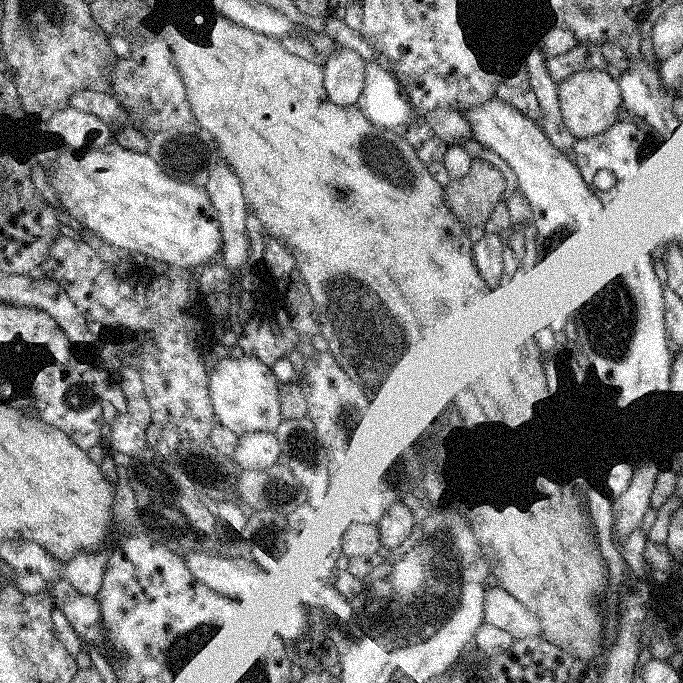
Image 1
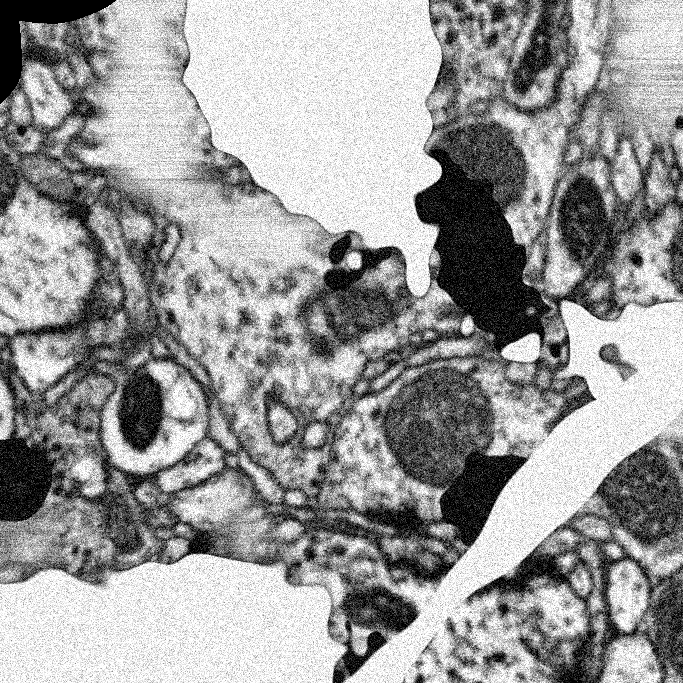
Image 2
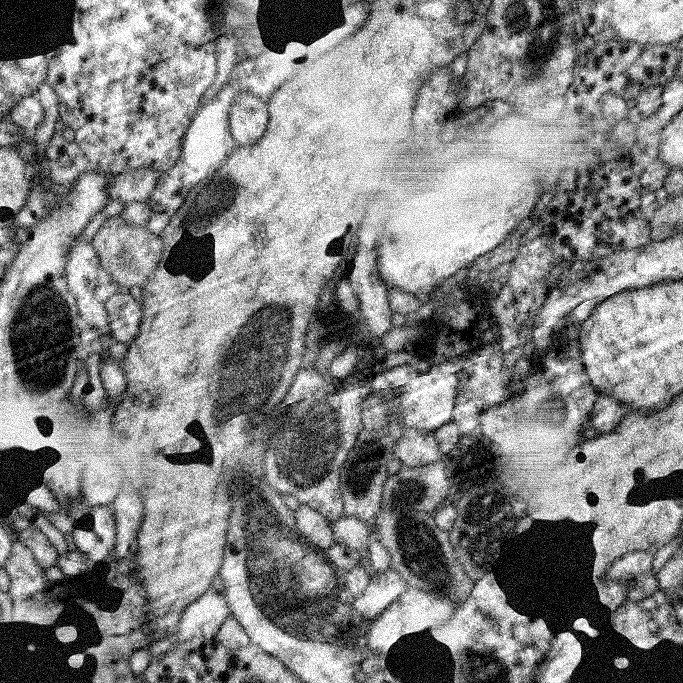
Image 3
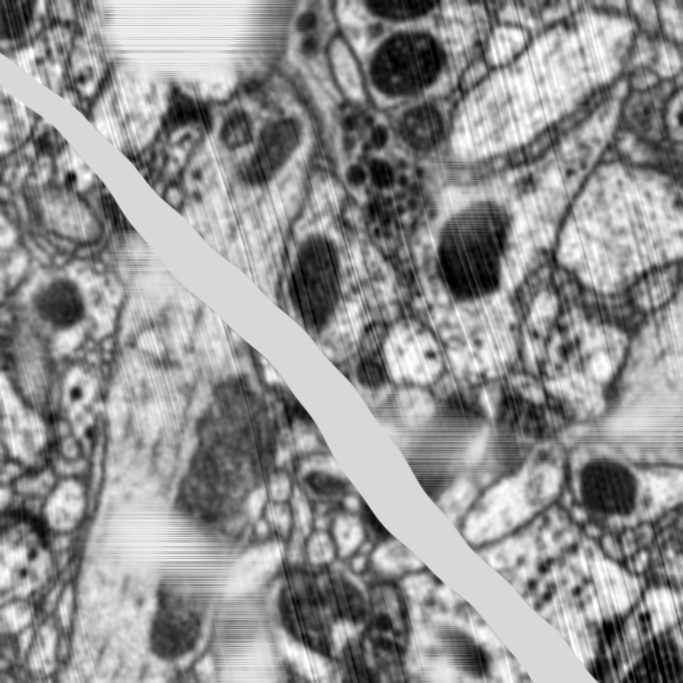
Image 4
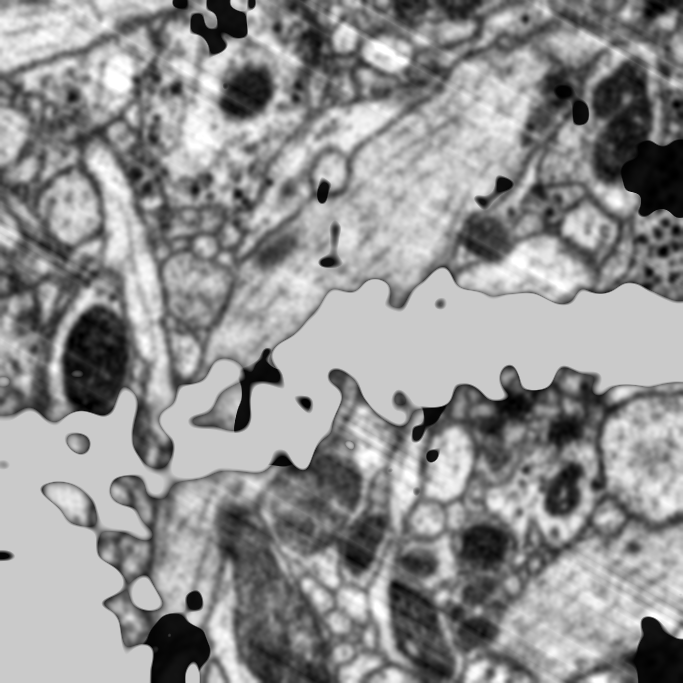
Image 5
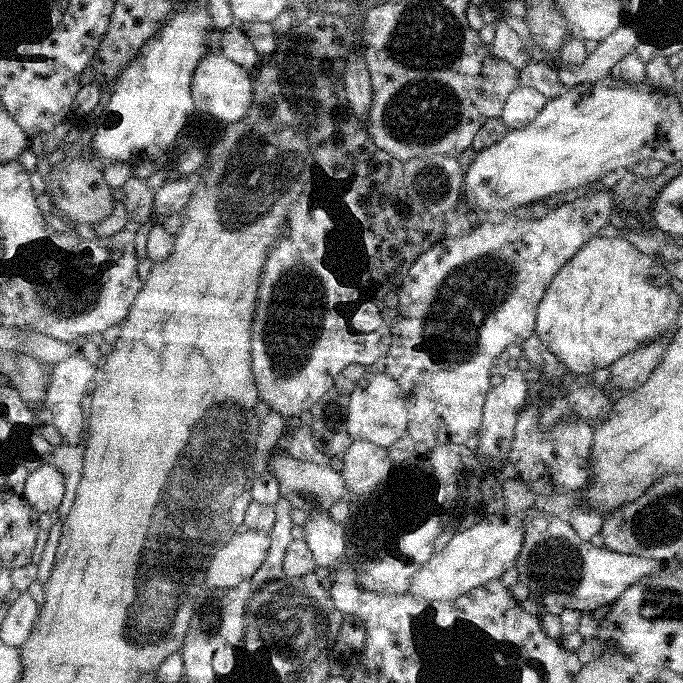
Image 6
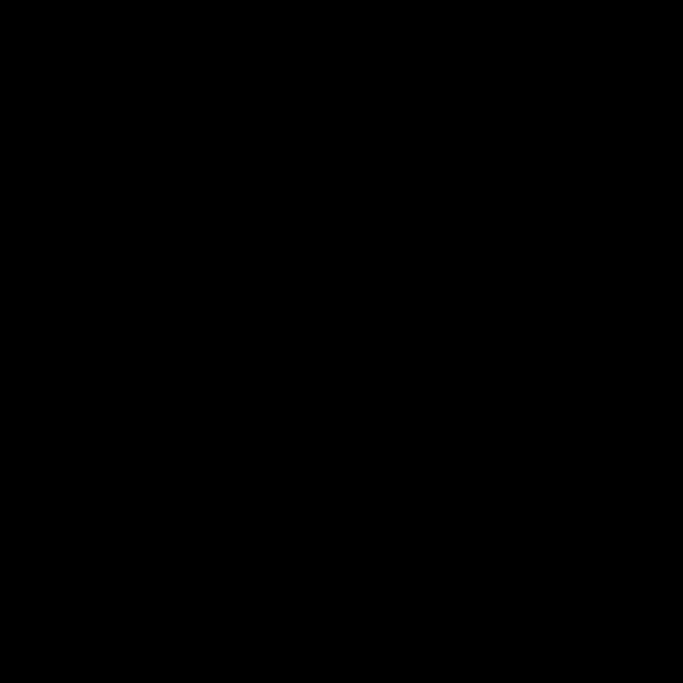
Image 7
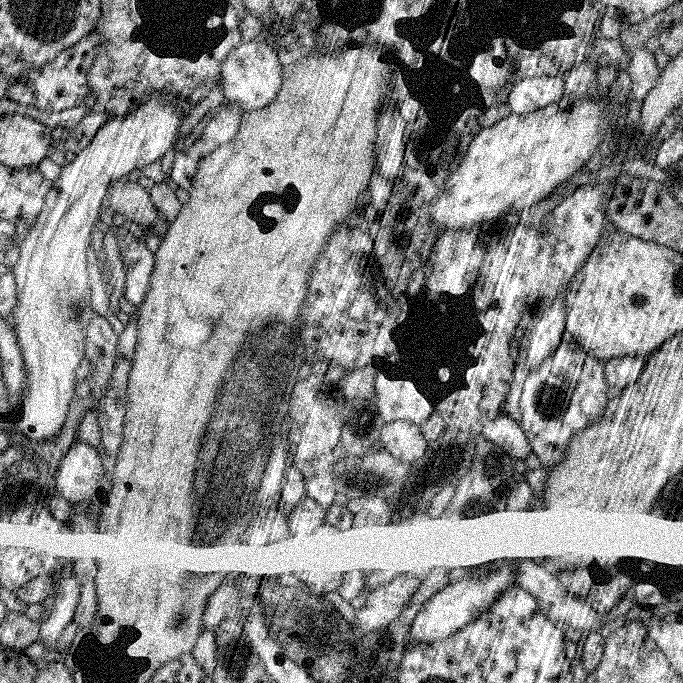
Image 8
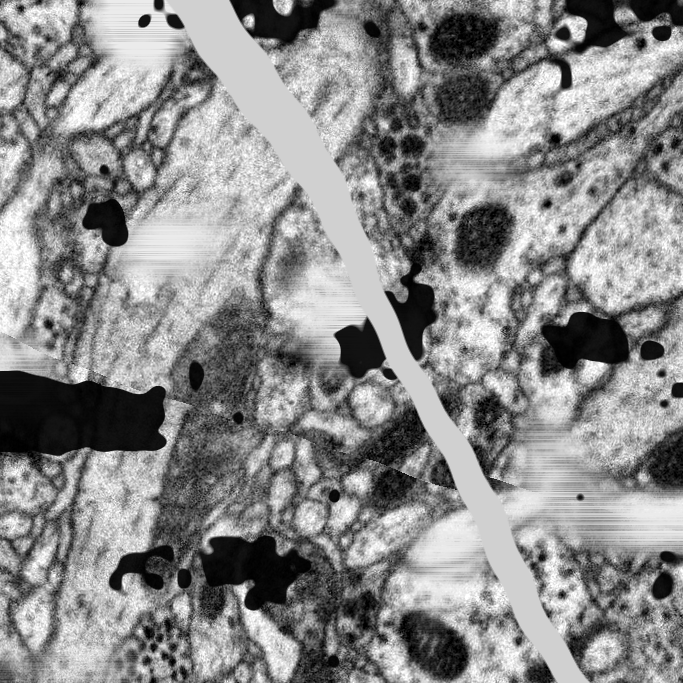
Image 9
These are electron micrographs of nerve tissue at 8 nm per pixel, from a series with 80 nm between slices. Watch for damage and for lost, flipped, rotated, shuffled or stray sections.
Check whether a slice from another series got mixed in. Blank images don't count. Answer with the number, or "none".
2

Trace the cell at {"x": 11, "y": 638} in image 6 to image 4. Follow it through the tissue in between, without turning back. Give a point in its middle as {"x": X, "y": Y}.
{"x": 42, "y": 662}

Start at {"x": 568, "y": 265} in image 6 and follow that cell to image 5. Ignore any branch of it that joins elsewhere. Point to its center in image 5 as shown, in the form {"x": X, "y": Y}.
{"x": 658, "y": 453}

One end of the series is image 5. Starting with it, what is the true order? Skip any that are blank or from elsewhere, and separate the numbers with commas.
5, 3, 1, 8, 9, 4, 6

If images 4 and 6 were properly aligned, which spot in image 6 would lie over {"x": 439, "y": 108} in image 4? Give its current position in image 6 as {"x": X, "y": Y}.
{"x": 445, "y": 161}

